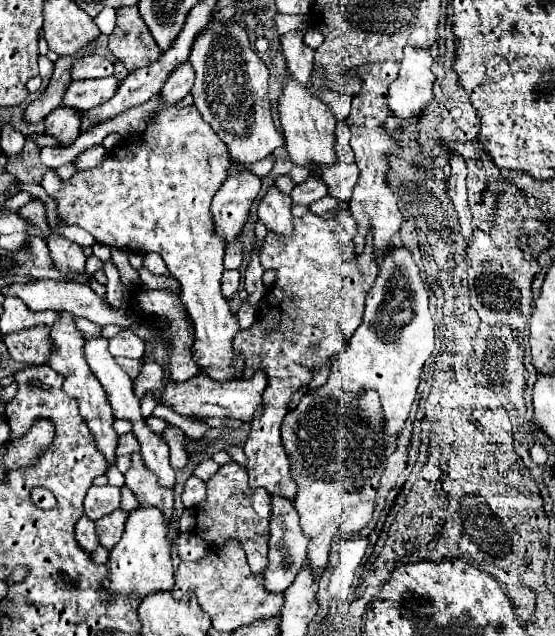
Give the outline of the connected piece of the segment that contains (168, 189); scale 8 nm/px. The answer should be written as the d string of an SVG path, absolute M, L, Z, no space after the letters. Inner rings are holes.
M168 108L156 116L156 128L152 132L142 132L140 136L128 136L116 146L108 160L92 170L76 172L68 182L60 182L54 170L44 174L44 190L58 202L58 216L66 224L76 224L90 232L96 242L106 246L116 246L122 250L140 250L140 252L158 252L170 274L180 282L182 302L188 310L190 320L194 322L196 340L192 346L192 358L212 380L230 382L242 378L244 358L238 356L232 348L234 334L240 330L236 316L230 312L228 300L220 290L222 280L222 256L224 242L214 236L210 204L212 196L218 192L226 180L226 168L232 164L226 144L212 132L210 124L202 120L200 112L190 108Z

